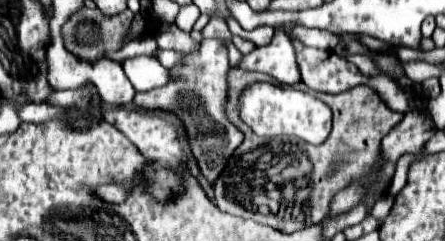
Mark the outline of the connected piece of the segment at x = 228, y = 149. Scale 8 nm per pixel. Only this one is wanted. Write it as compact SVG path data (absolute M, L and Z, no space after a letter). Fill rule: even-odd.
M203 40L201 50L193 55L187 55L179 66L169 70L171 80L155 90L137 92L133 104L139 110L163 110L175 114L189 140L189 150L203 174L203 178L213 186L215 180L225 170L229 158L233 156L235 148L243 142L243 132L227 120L225 102L227 102L227 48L219 40Z

